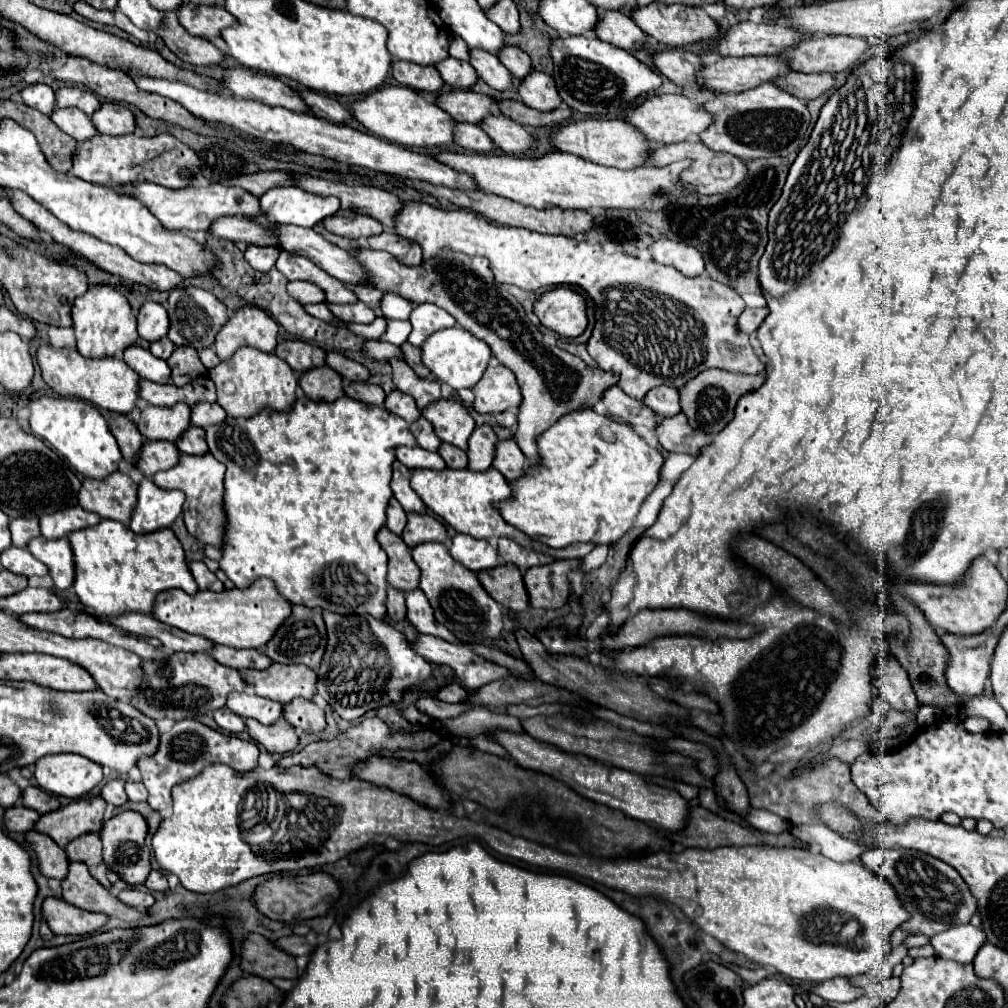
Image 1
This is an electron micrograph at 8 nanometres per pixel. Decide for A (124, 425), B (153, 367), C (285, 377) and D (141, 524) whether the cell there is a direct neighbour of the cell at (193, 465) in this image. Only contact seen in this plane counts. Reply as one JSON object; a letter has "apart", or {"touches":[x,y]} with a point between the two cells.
{"A":"apart","B":"apart","C":"apart","D":{"touches":[171,489]}}

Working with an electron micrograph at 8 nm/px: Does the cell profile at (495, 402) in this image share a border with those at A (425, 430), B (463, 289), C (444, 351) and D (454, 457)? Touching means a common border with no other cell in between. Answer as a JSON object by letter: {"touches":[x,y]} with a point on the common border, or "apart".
{"A":"apart","B":{"touches":[515,379]},"C":{"touches":[482,375]},"D":"apart"}

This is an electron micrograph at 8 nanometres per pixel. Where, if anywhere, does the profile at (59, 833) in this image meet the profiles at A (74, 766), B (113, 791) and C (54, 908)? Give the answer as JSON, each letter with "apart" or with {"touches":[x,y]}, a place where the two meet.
{"A":{"touches":[84,795]},"B":{"touches":[102,797]},"C":"apart"}

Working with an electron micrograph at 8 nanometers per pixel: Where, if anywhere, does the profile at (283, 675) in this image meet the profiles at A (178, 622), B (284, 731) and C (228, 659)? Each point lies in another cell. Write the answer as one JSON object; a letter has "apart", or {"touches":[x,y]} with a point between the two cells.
{"A":"apart","B":"apart","C":{"touches":[256,668]}}

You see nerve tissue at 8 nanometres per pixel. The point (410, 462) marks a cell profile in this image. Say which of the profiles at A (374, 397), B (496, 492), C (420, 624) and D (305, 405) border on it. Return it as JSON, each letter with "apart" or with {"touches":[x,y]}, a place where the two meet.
{"A":"apart","B":{"touches":[428,468]},"C":"apart","D":{"touches":[403,445]}}

